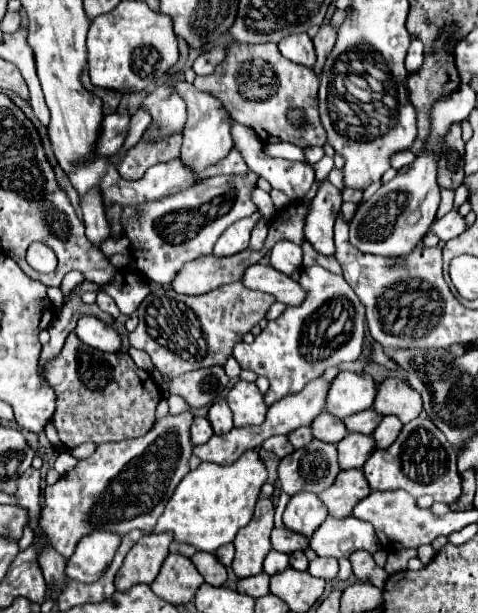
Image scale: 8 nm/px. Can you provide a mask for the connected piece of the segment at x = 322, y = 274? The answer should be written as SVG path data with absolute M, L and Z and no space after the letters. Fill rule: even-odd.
M313 265L302 270L299 283L307 292L307 299L299 307L287 307L275 321L269 321L267 327L255 337L253 343L248 345L241 341L241 343L237 343L233 347L232 355L237 359L237 363L241 365L241 369L251 369L253 373L263 375L263 377L269 379L271 387L265 393L267 407L271 407L281 397L287 397L291 393L301 391L311 379L321 377L327 367L339 365L343 361L355 361L361 355L361 351L363 351L365 307L357 299L355 291L347 285L347 281L341 275L335 275L335 273L327 271L327 269L323 269L321 265ZM337 321L343 321L341 333L337 333L335 337L329 337L329 329Z

